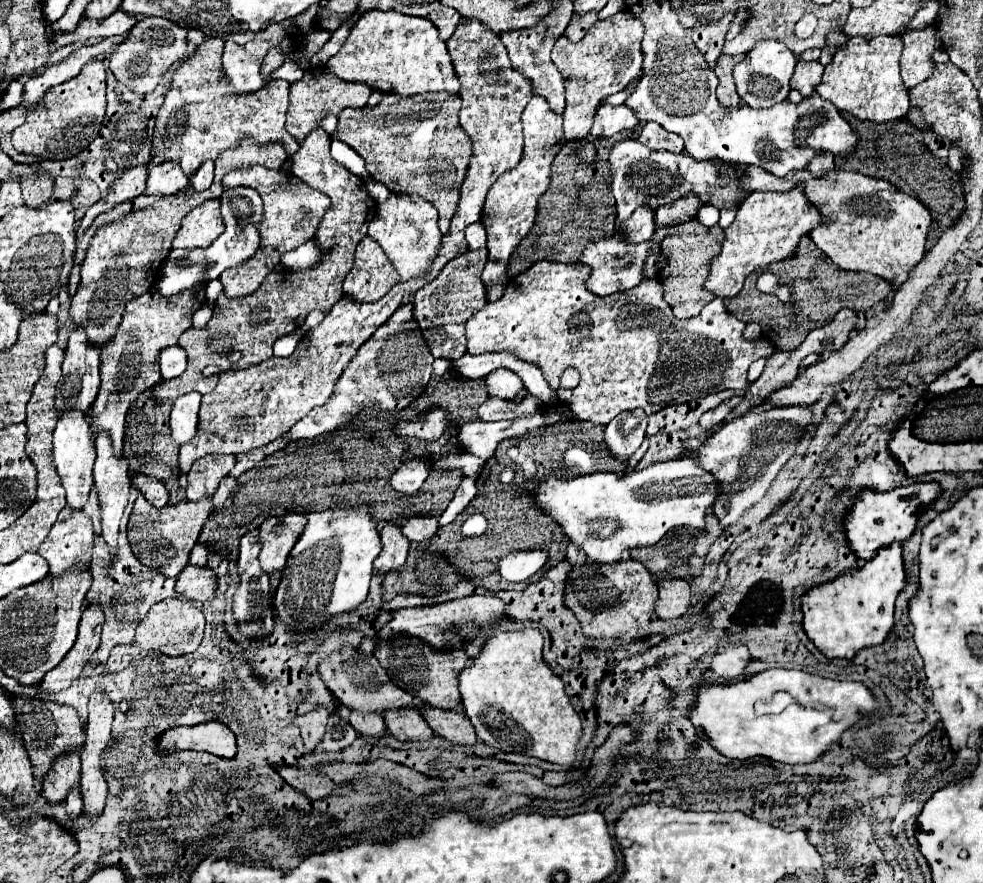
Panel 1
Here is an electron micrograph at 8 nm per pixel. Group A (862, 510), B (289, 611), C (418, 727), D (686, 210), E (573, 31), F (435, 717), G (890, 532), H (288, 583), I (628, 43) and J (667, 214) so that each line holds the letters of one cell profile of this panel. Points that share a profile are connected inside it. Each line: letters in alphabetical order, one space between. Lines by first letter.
A G
B H
C
D J
E
F
I

